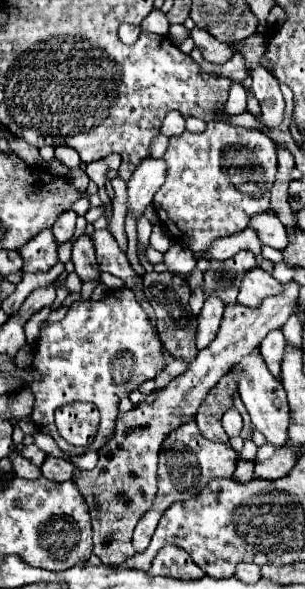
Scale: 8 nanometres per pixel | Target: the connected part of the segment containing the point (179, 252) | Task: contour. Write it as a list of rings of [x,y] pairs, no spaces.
[[[174,243],[164,254],[163,264],[170,272],[186,275],[194,270],[197,259],[188,247],[179,244]]]

